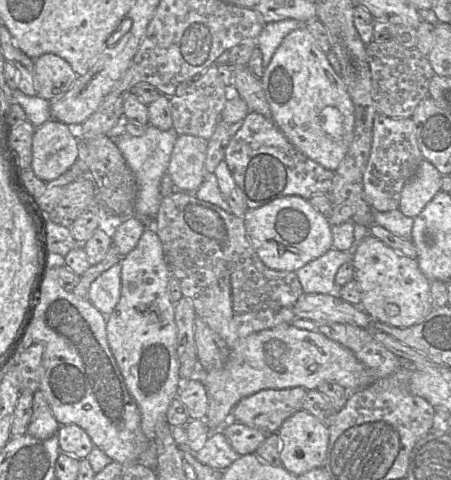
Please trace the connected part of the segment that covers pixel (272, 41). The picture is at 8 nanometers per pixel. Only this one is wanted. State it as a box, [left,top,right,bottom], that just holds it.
[256,19,304,67]

